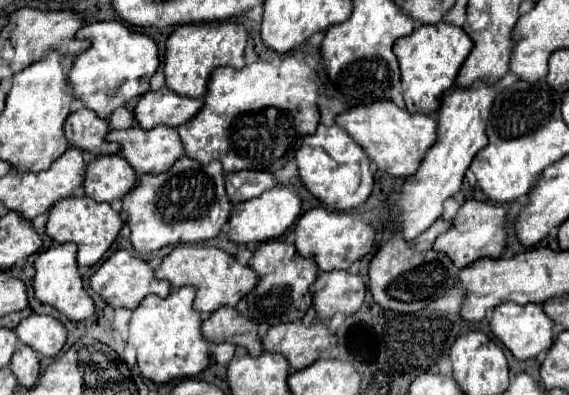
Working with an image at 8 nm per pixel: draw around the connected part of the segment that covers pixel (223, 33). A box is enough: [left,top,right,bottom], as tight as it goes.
[165,23,247,97]

